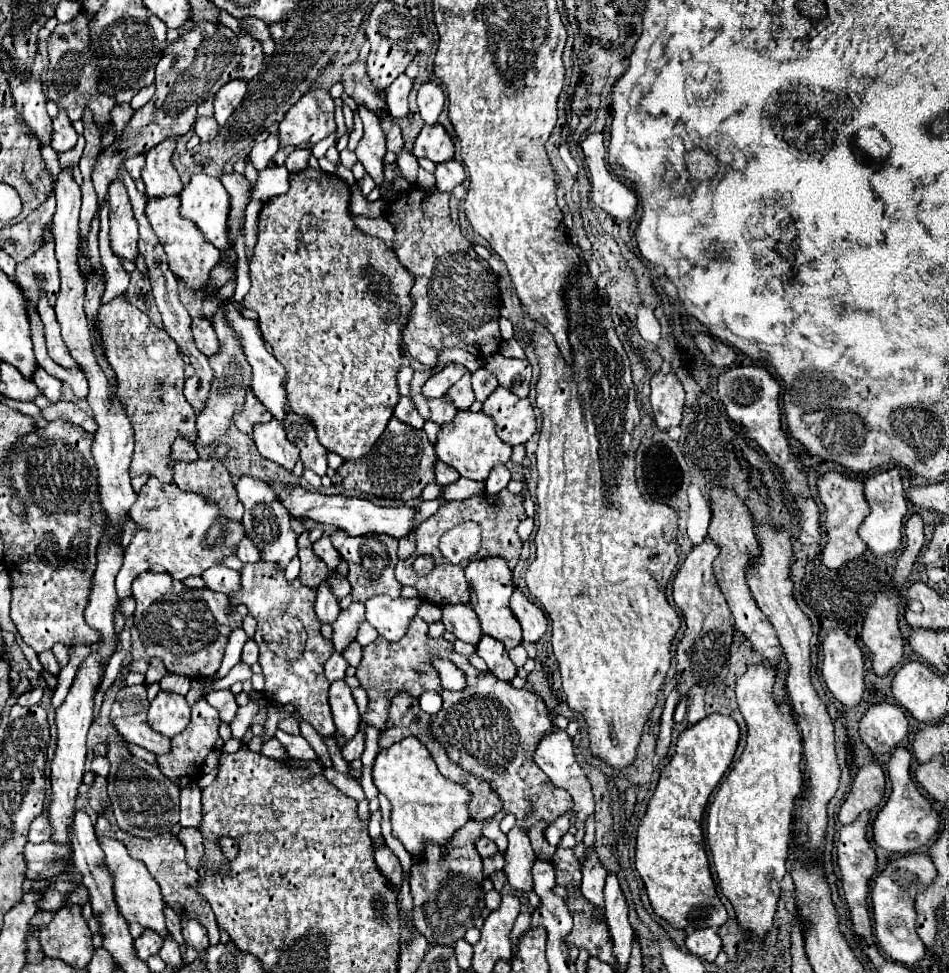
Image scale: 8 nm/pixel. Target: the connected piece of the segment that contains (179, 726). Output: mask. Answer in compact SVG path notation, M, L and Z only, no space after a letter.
M159 691L157 697L151 701L149 725L155 731L173 737L181 733L189 725L189 721L191 721L191 707L183 695Z

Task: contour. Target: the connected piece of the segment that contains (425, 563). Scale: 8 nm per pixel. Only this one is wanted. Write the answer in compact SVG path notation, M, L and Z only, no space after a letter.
M430 555L419 556L413 563L413 569L418 574L426 574L434 567L434 560Z

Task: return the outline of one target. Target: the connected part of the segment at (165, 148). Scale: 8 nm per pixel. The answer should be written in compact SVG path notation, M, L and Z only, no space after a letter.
M167 139L165 143L159 143L151 151L147 151L145 155L147 163L141 169L141 177L149 197L165 197L181 193L183 183L171 163L173 151L175 151L175 139Z

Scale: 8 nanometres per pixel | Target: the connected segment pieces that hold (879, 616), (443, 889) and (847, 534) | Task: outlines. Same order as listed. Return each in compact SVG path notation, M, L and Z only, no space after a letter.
M883 593L867 609L861 639L871 651L873 671L877 675L887 675L897 667L905 653L905 639L899 629L899 605L883 597Z
M471 819L465 827L461 827L459 831L455 831L451 845L445 847L445 851L441 851L441 847L429 847L429 855L425 855L425 865L413 865L411 869L411 895L413 895L413 921L417 925L417 929L421 931L421 935L425 935L433 945L455 945L455 941L465 937L465 931L475 925L475 919L481 915L481 909L485 907L483 901L483 887L479 881L483 881L483 873L481 873L481 855L477 853L475 841L481 837L483 827L491 821L483 819L483 821L475 821Z
M827 473L819 479L819 497L825 503L825 549L823 549L823 563L829 569L841 569L847 561L863 555L867 551L867 545L859 537L859 527L869 515L869 503L863 493L863 483L855 479L847 479L841 473Z

